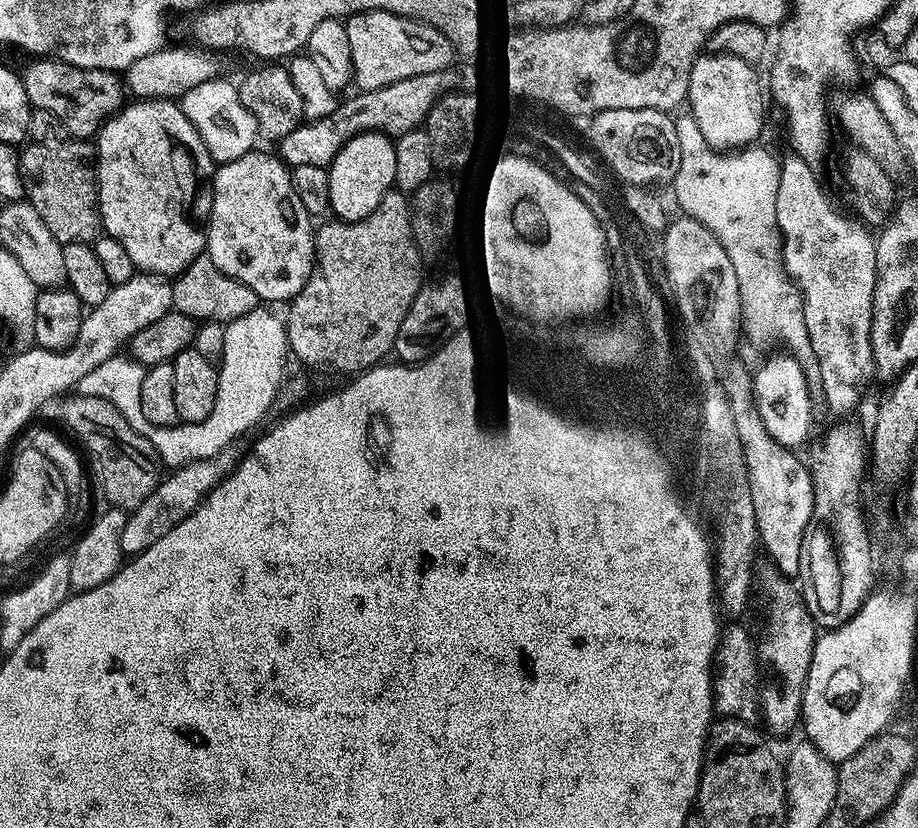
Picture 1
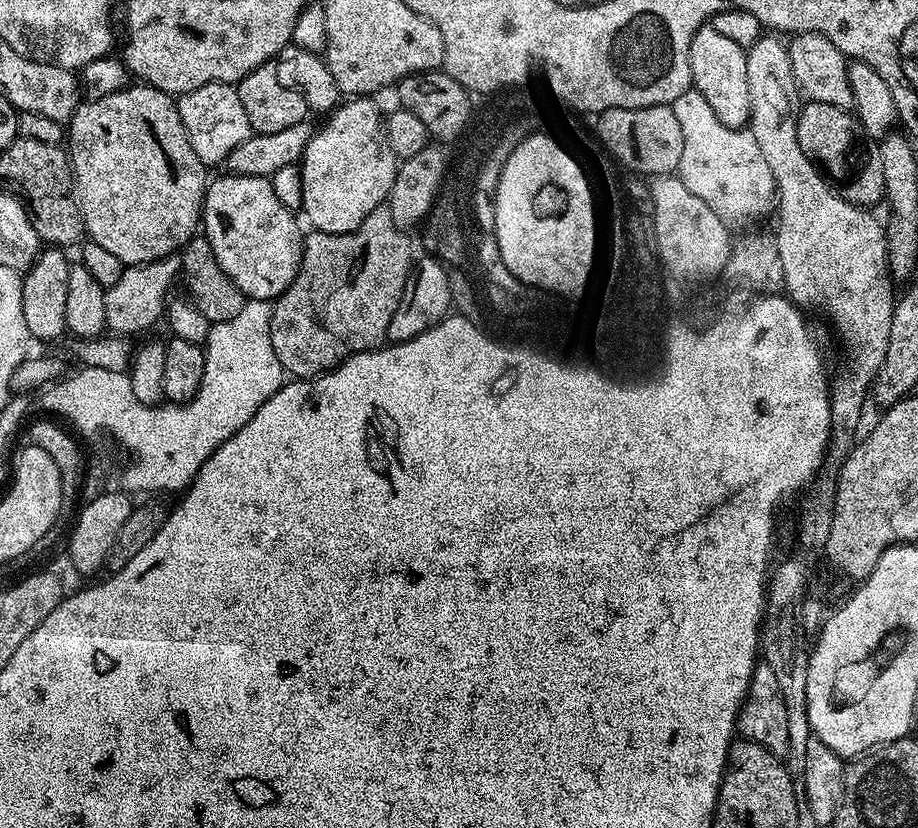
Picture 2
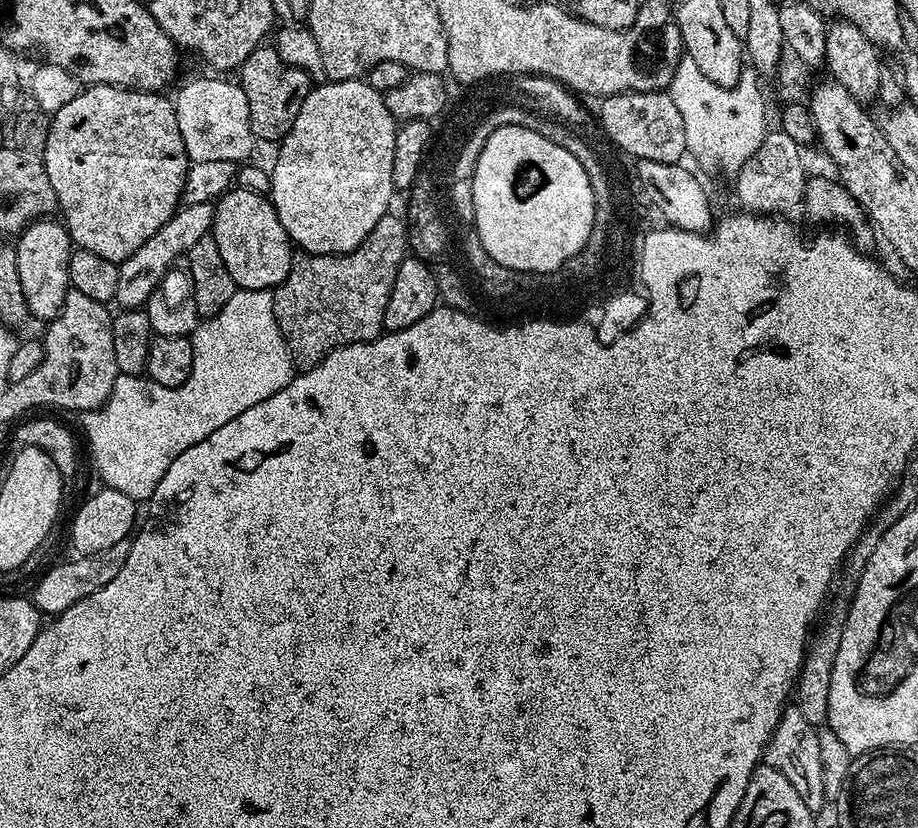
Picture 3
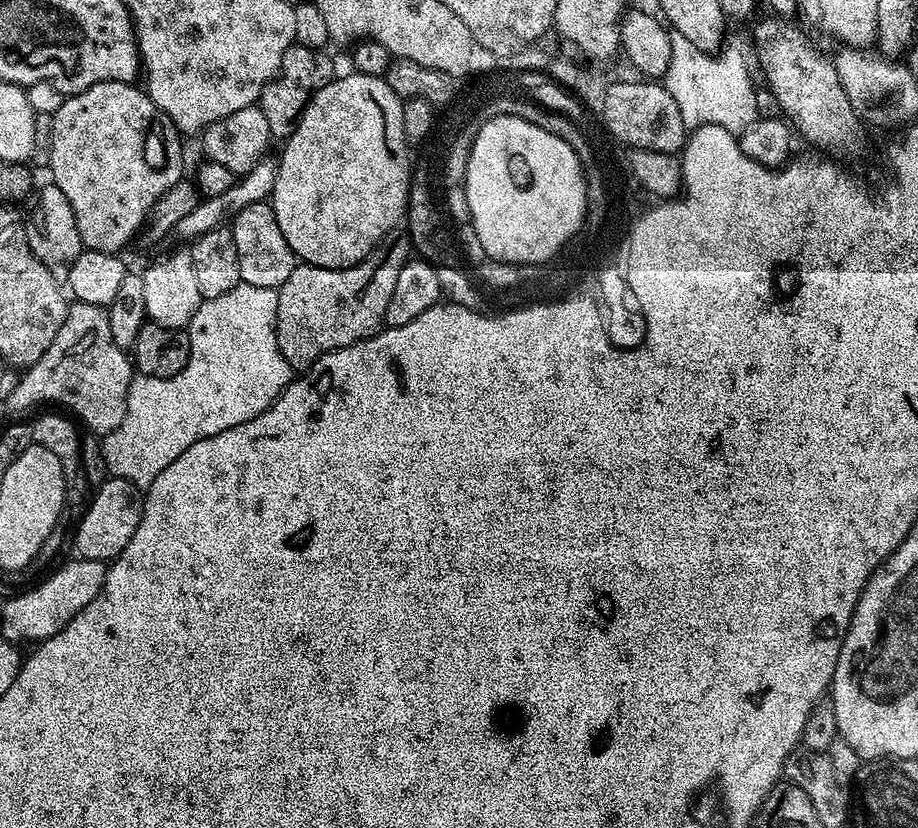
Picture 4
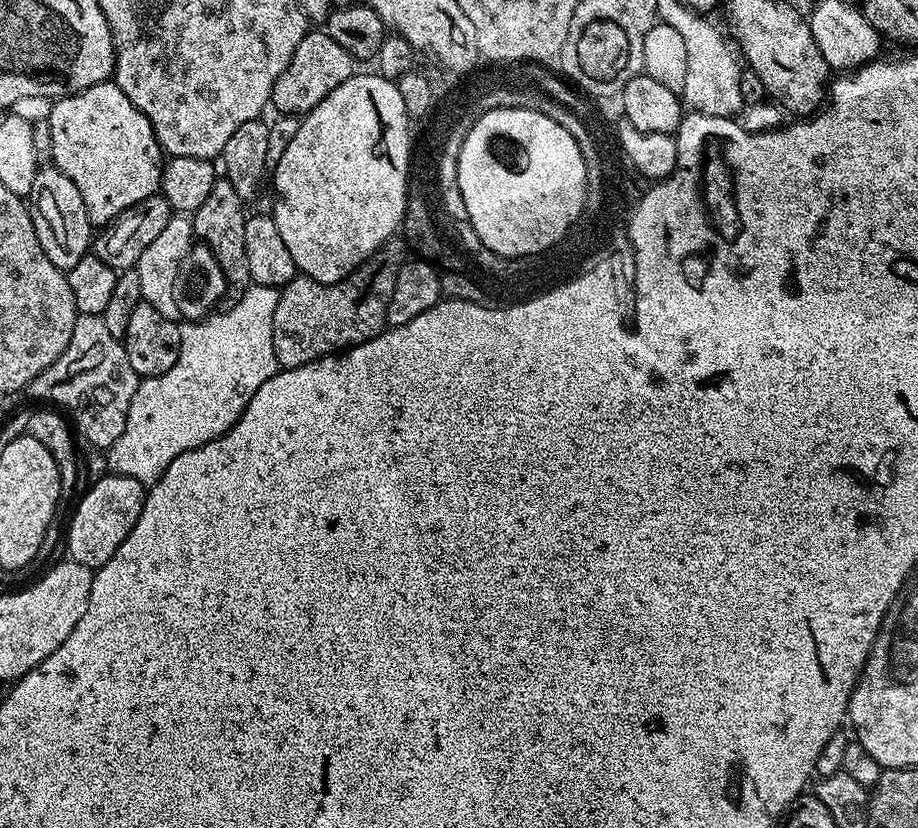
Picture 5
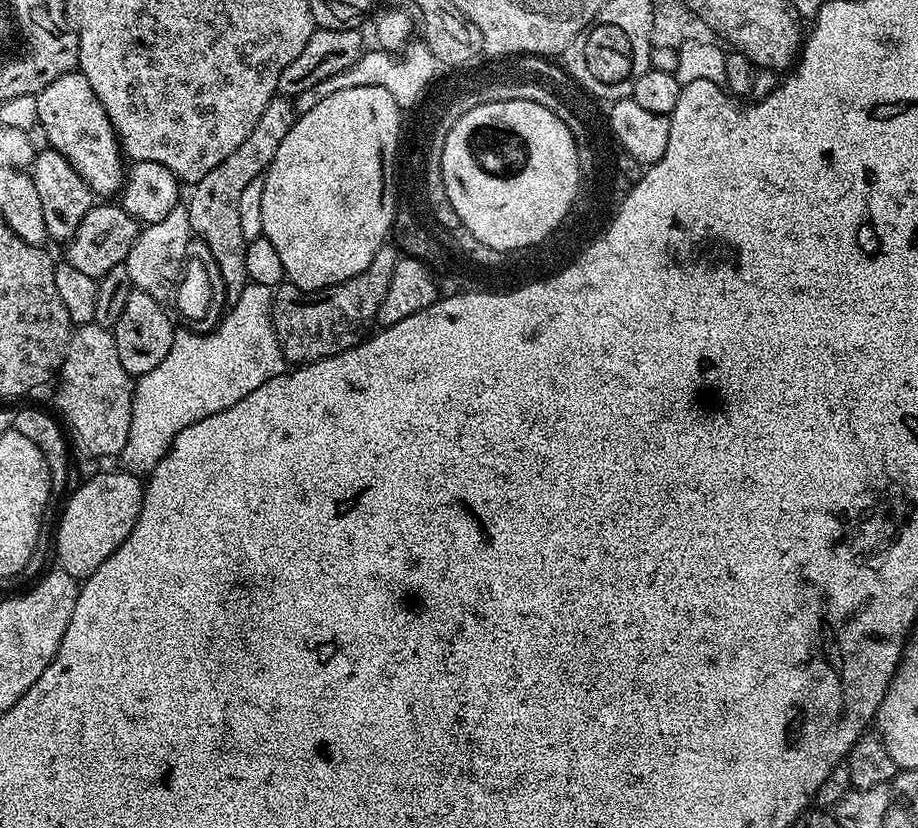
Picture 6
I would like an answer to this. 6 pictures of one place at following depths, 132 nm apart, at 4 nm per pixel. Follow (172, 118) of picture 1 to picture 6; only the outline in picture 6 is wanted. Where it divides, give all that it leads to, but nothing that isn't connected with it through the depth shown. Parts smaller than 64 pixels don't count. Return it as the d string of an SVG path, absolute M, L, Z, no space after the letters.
M73 70L54 78L54 82L37 92L35 97L38 123L42 130L46 130L49 145L72 163L93 194L100 198L115 197L124 186L126 160L119 139L90 82L86 82L79 70Z

